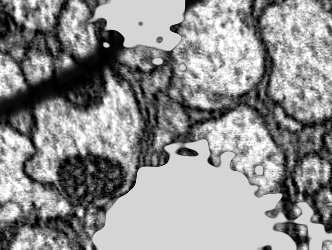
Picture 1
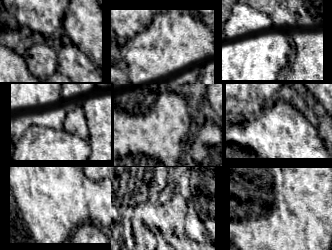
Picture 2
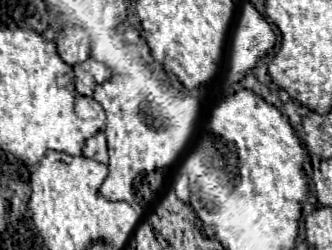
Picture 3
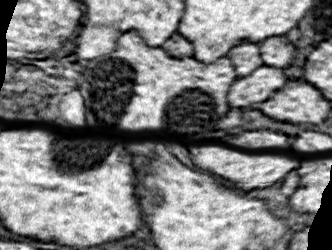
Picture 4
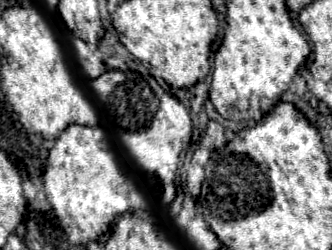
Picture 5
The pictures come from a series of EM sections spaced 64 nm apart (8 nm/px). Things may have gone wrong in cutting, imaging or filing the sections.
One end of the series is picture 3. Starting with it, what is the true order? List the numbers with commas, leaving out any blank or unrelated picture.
3, 2, 5, 4, 1

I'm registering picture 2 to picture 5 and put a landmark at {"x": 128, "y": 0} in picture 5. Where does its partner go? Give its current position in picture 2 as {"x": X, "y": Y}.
{"x": 136, "y": 34}

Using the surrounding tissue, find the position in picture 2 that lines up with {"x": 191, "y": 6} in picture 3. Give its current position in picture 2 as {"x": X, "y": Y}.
{"x": 176, "y": 46}

